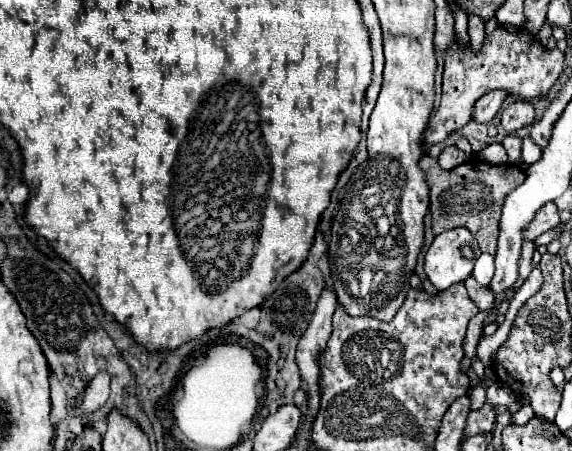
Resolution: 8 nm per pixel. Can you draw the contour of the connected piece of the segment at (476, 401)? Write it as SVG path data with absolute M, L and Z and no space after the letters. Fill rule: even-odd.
M475 387L470 392L471 409L476 410L483 407L486 402L486 390L482 387Z

